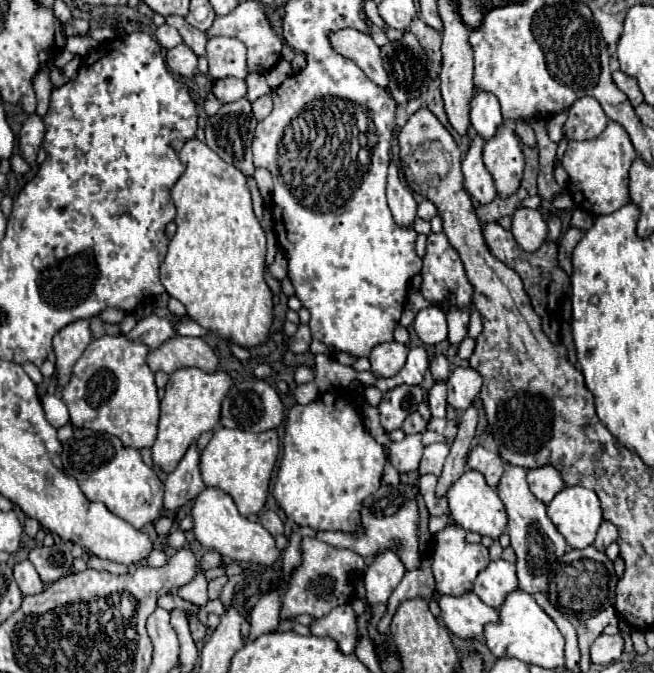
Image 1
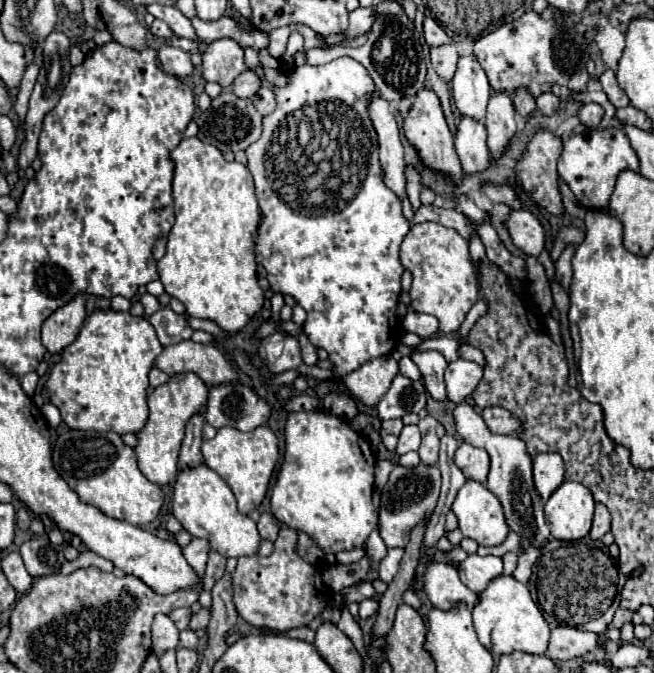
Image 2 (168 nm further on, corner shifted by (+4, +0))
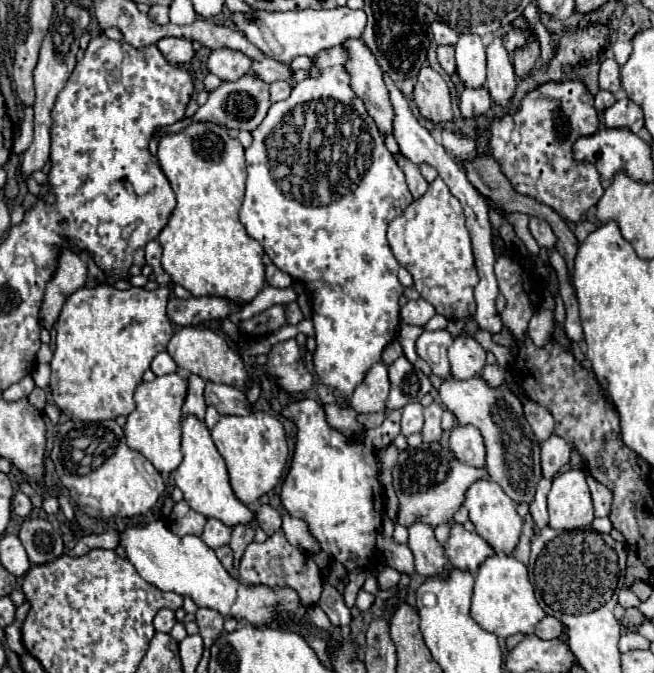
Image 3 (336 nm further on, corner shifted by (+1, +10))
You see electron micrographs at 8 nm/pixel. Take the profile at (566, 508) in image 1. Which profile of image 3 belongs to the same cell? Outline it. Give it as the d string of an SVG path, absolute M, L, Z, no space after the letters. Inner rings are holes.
M568 470L552 480L548 512L554 530L578 530L592 524L592 498L582 470Z

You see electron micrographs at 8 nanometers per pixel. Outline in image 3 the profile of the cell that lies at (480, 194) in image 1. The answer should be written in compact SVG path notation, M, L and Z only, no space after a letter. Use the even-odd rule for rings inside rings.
M464 88L462 96L460 96L460 110L462 110L462 118L476 118L480 114L486 114L492 106L490 94L486 88Z

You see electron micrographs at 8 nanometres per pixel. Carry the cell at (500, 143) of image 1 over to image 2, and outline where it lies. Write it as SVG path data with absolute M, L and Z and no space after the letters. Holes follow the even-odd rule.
M493 92L489 98L487 106L487 118L485 118L485 128L487 128L487 146L493 158L501 156L515 134L515 108L511 102L509 92Z

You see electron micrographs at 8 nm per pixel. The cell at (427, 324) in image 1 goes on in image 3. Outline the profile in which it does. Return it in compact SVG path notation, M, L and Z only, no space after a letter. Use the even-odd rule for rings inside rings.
M410 300L406 306L400 308L400 322L404 324L414 324L414 326L424 326L432 316L434 316L432 304L426 300Z

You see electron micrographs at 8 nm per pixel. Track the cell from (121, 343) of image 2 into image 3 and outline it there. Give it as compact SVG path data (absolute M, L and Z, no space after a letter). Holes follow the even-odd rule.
M160 262L156 264L156 282L158 288L148 292L144 288L130 288L126 292L116 290L110 284L102 284L96 288L80 288L72 296L68 296L64 310L56 324L56 350L50 362L50 390L54 404L70 418L70 420L110 420L118 416L128 416L136 410L134 392L142 382L142 374L150 368L150 362L156 354L166 350L174 330L170 320L166 318L166 302L172 294L172 280L162 270Z

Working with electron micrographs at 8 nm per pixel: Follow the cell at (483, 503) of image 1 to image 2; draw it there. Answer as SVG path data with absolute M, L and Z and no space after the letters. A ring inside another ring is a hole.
M467 480L467 484L459 490L459 494L453 502L453 512L459 518L459 530L463 532L463 536L475 540L481 546L499 546L505 542L505 538L509 534L509 526L505 522L501 502L481 482Z

